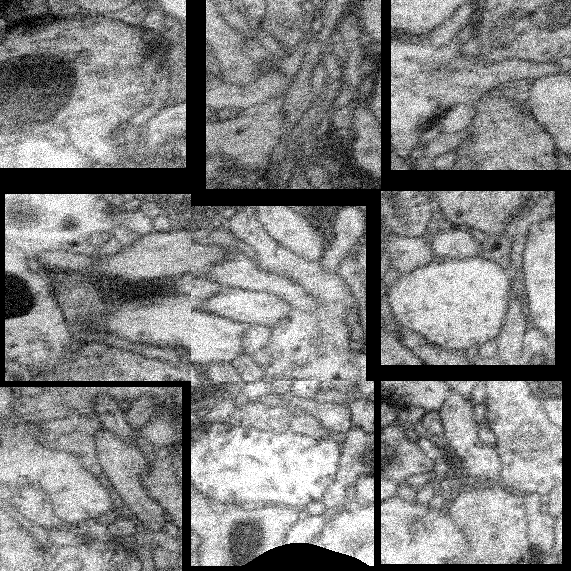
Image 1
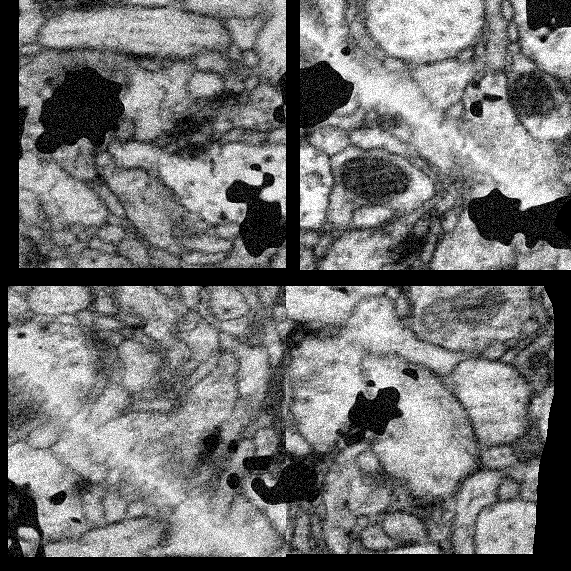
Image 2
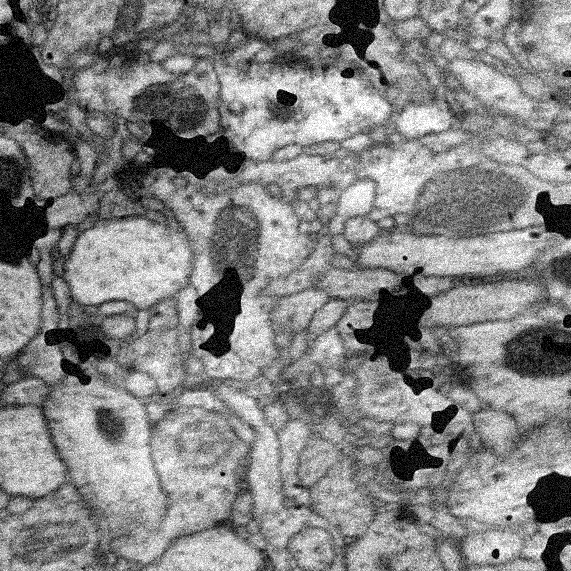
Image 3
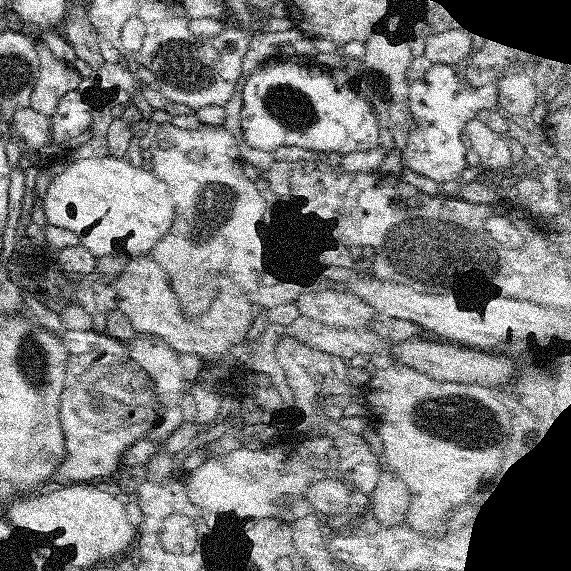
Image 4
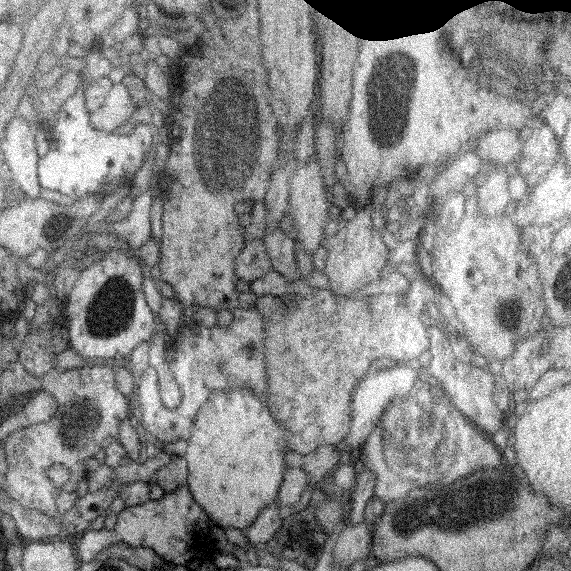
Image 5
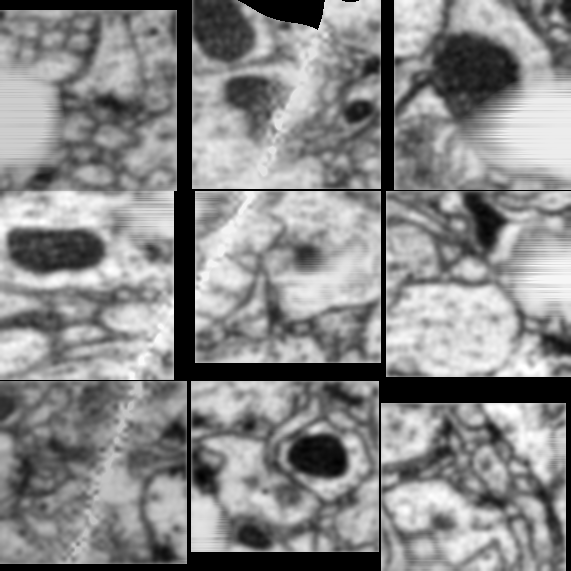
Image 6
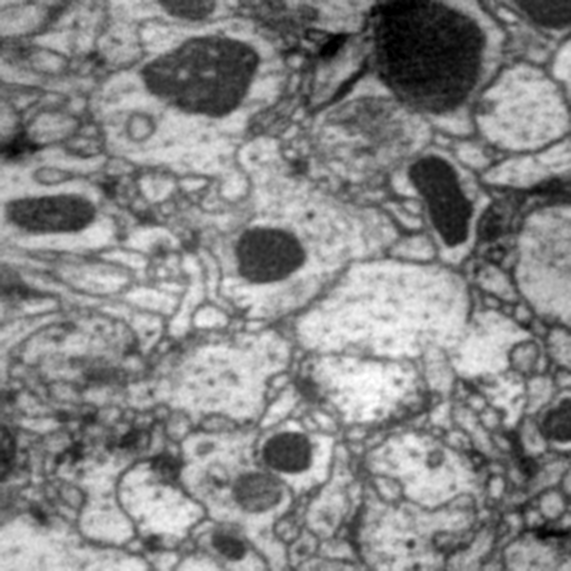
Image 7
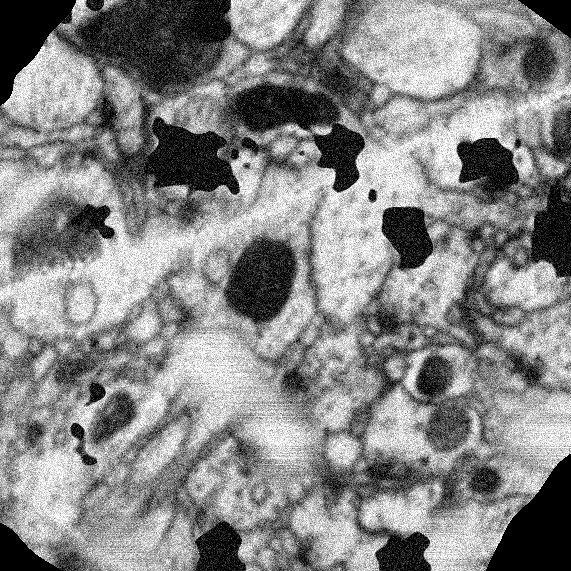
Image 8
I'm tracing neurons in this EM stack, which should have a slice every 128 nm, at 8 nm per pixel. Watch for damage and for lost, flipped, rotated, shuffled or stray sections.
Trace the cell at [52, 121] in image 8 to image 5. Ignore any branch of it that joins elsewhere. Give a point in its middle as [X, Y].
[557, 446]

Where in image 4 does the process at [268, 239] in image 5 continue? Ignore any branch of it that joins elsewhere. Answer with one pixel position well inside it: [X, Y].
[279, 292]

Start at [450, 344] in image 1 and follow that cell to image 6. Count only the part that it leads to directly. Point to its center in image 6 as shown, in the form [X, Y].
[444, 332]

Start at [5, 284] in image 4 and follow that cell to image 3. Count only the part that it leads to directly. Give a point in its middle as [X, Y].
[42, 357]

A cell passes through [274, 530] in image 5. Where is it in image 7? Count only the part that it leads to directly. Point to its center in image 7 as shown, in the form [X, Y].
[494, 281]

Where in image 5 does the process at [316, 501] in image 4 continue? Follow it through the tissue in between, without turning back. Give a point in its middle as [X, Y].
[493, 197]

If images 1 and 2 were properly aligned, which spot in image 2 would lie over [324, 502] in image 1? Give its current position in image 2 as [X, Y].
[316, 222]

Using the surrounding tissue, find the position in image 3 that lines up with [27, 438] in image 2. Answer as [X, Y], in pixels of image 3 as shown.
[522, 417]

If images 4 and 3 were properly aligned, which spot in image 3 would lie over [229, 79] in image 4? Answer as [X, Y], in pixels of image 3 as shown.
[210, 104]

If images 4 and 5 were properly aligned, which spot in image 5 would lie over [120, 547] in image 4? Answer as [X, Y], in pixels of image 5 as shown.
[567, 407]

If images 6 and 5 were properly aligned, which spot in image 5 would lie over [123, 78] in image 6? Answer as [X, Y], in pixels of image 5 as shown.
[560, 190]

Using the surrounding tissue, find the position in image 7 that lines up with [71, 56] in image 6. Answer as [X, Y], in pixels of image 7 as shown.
[52, 8]

